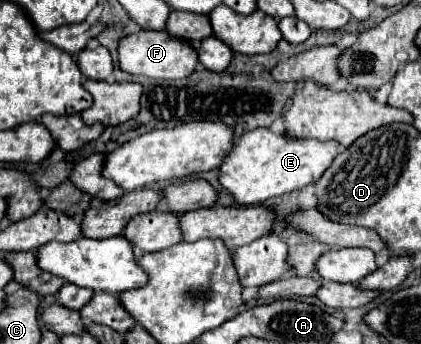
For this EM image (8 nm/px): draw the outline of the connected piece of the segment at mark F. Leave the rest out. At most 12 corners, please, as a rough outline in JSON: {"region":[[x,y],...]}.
{"region":[[165,31],[119,41],[119,67],[151,79],[185,79],[197,51]]}

